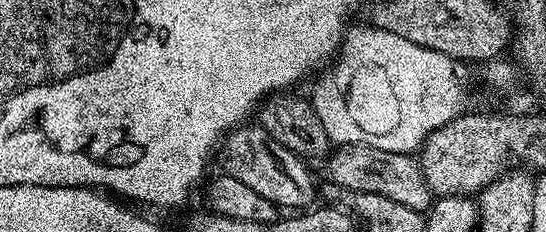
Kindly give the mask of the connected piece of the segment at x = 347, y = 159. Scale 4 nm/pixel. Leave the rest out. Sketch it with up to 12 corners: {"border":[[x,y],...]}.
{"border":[[343,145],[325,158],[329,184],[372,191],[419,211],[432,194],[417,160]]}

